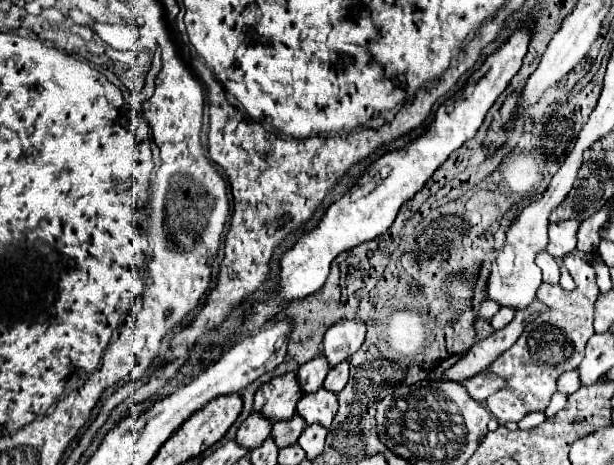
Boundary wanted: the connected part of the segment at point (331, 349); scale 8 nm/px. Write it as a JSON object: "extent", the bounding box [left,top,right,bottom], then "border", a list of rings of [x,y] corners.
{"extent":[323,320,367,368],"border":[[[341,320],[333,324],[323,338],[323,356],[327,358],[329,368],[349,360],[363,344],[365,332],[367,328],[361,320]]]}

